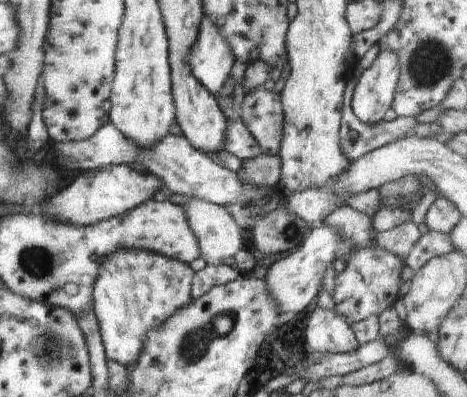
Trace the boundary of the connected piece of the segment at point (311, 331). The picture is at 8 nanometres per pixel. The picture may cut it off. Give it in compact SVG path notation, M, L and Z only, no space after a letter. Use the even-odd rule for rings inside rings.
M317 306L308 315L305 335L305 345L313 353L351 353L359 347L352 327L346 321L343 321L340 315L337 315L333 310L326 310Z

